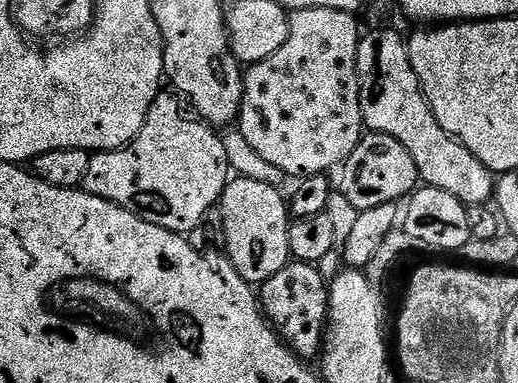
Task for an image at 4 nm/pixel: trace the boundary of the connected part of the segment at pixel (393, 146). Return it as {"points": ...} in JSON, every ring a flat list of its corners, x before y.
{"points":[[378,132,362,135,359,146,355,146,355,150,345,159,340,172,339,191,358,212,366,212,387,202,404,201,419,184,417,167,411,154,407,154,407,150,403,150,395,138]]}

